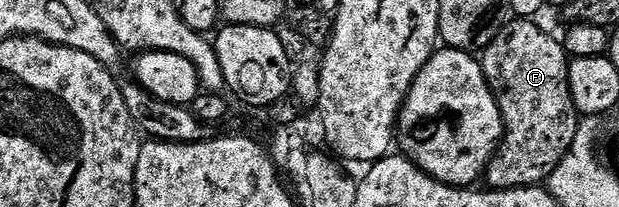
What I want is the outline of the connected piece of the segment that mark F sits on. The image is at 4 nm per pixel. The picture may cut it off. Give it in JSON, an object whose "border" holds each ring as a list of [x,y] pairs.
{"border":[[[526,17],[511,18],[480,55],[482,72],[498,102],[504,128],[502,142],[484,176],[495,191],[545,184],[569,153],[578,132],[580,116],[568,85],[568,52],[559,40],[557,43],[534,23]]]}

